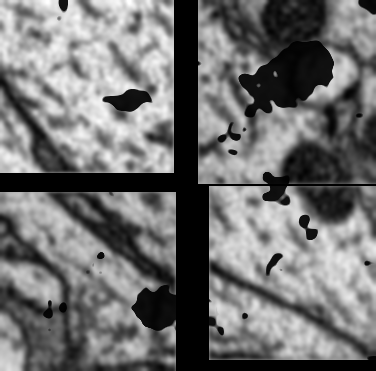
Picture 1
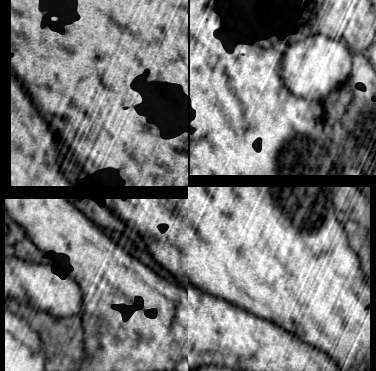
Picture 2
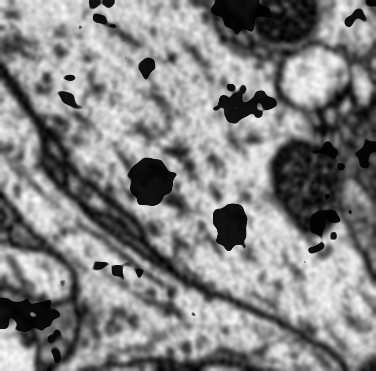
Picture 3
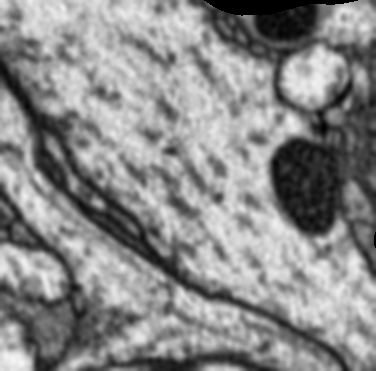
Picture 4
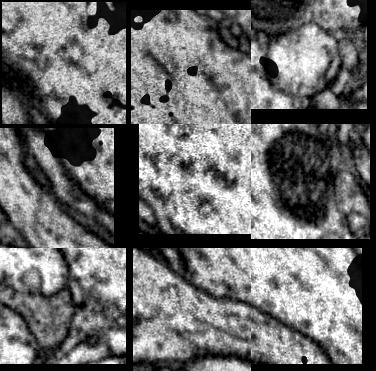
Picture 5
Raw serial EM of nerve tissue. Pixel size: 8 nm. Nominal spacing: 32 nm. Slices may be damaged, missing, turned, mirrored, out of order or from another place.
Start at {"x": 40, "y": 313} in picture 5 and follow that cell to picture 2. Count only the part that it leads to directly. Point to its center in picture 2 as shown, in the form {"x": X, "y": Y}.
{"x": 62, "y": 337}

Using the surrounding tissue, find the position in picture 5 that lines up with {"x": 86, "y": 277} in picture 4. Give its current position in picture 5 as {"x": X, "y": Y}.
{"x": 86, "y": 269}

